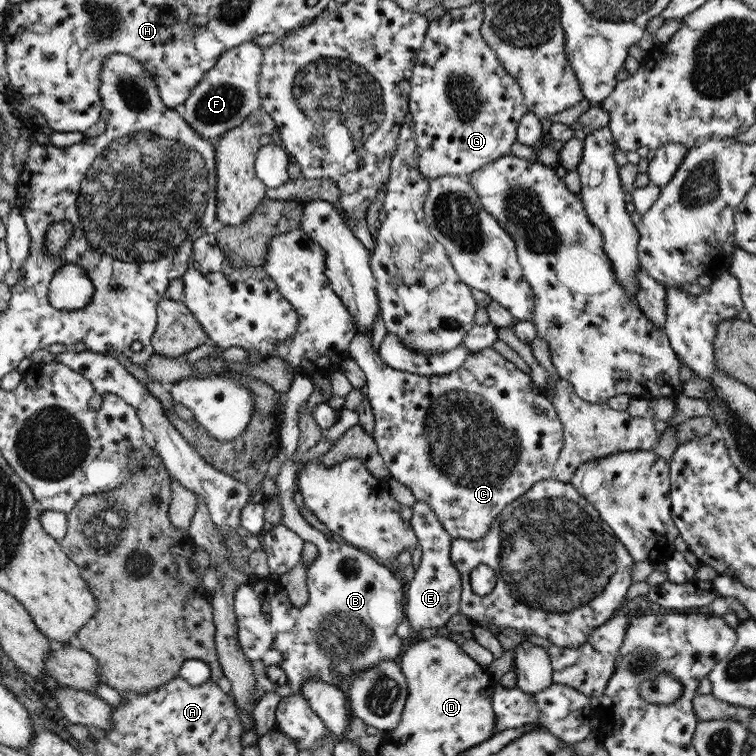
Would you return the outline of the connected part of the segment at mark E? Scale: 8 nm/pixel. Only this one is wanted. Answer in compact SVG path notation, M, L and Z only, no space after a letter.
M416 501L410 523L418 537L419 546L422 546L422 556L414 577L405 582L404 612L412 638L419 639L420 634L424 634L428 628L442 628L452 614L460 613L462 581L450 556L453 536L442 528L434 510L426 502Z

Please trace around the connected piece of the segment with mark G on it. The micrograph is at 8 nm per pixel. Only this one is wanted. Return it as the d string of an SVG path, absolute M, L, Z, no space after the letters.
M472 3L463 8L447 10L440 18L430 21L424 35L411 76L408 104L409 113L414 118L416 166L428 181L444 174L467 179L485 164L511 154L520 119L530 112L518 80L506 72L496 52L486 44L480 32L482 20L482 3Z

